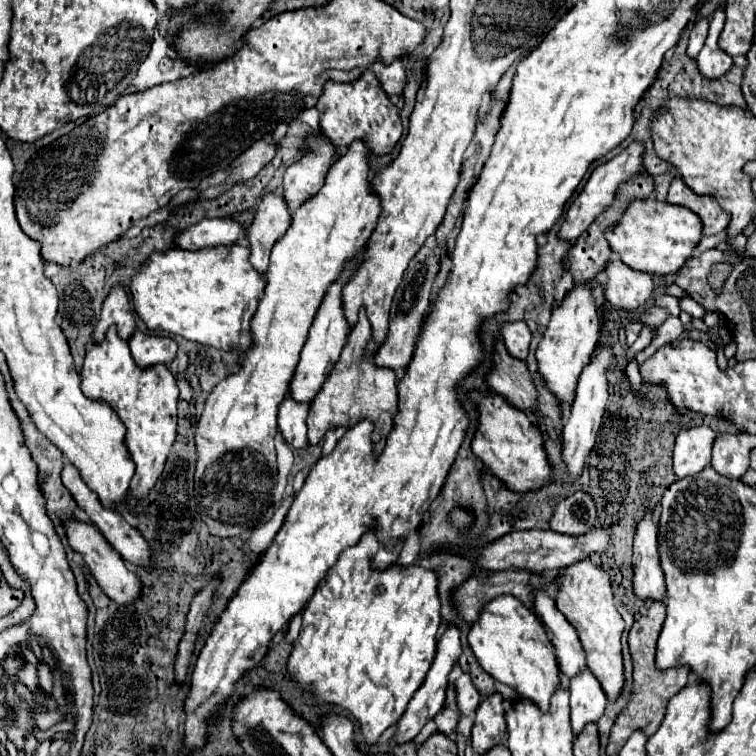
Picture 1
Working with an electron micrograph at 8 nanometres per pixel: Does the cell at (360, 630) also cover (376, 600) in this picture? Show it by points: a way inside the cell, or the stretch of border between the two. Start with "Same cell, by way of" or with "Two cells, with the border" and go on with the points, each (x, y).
Same cell, by way of (366, 633)

